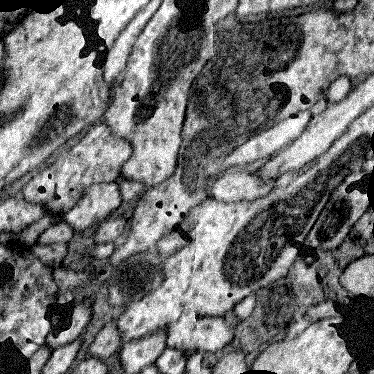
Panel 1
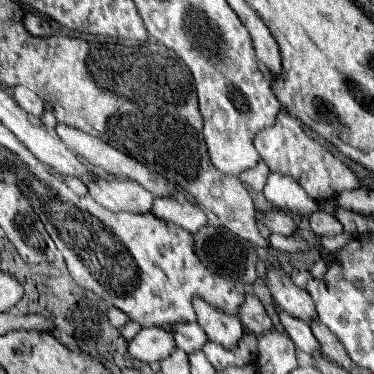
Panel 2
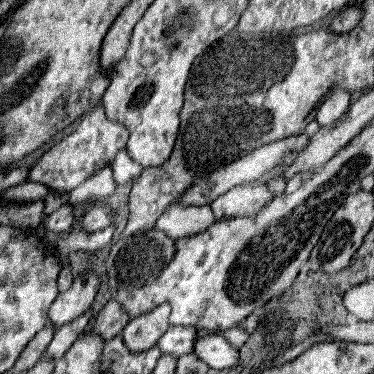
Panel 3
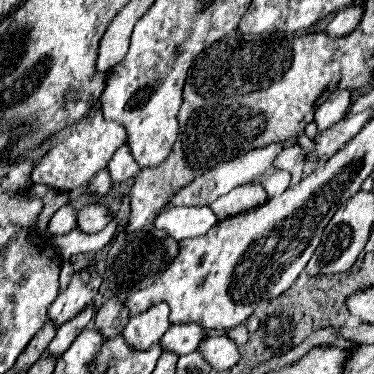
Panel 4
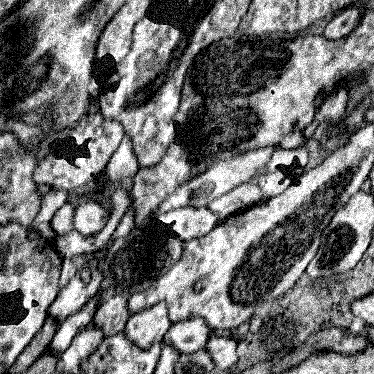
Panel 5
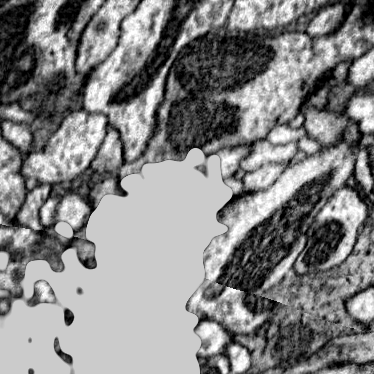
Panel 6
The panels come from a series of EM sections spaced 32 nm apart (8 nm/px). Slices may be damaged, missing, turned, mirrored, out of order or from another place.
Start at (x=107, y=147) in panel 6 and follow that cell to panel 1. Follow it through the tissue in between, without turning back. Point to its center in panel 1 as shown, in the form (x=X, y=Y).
(x=128, y=189)

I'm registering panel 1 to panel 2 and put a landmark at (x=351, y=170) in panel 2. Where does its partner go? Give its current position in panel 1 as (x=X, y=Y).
(x=31, y=180)

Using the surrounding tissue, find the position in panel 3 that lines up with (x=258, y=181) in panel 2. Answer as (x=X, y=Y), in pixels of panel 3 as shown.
(x=125, y=174)

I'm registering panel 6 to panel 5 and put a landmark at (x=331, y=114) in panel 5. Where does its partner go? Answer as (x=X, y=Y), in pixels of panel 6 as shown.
(x=317, y=109)

